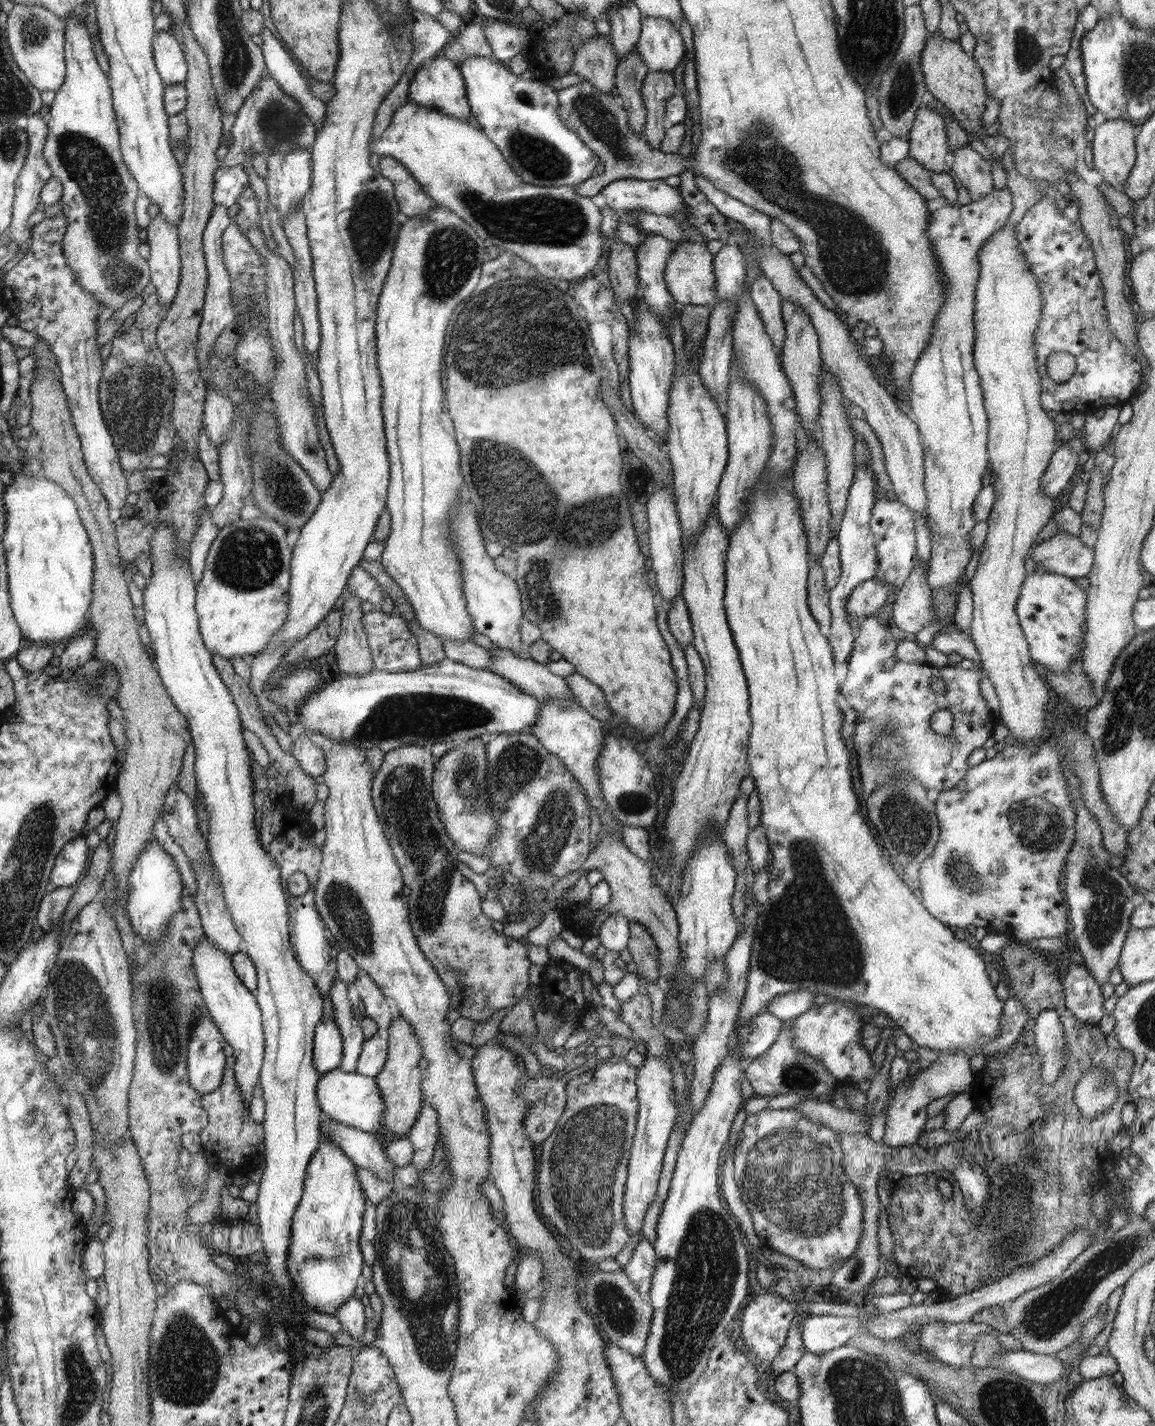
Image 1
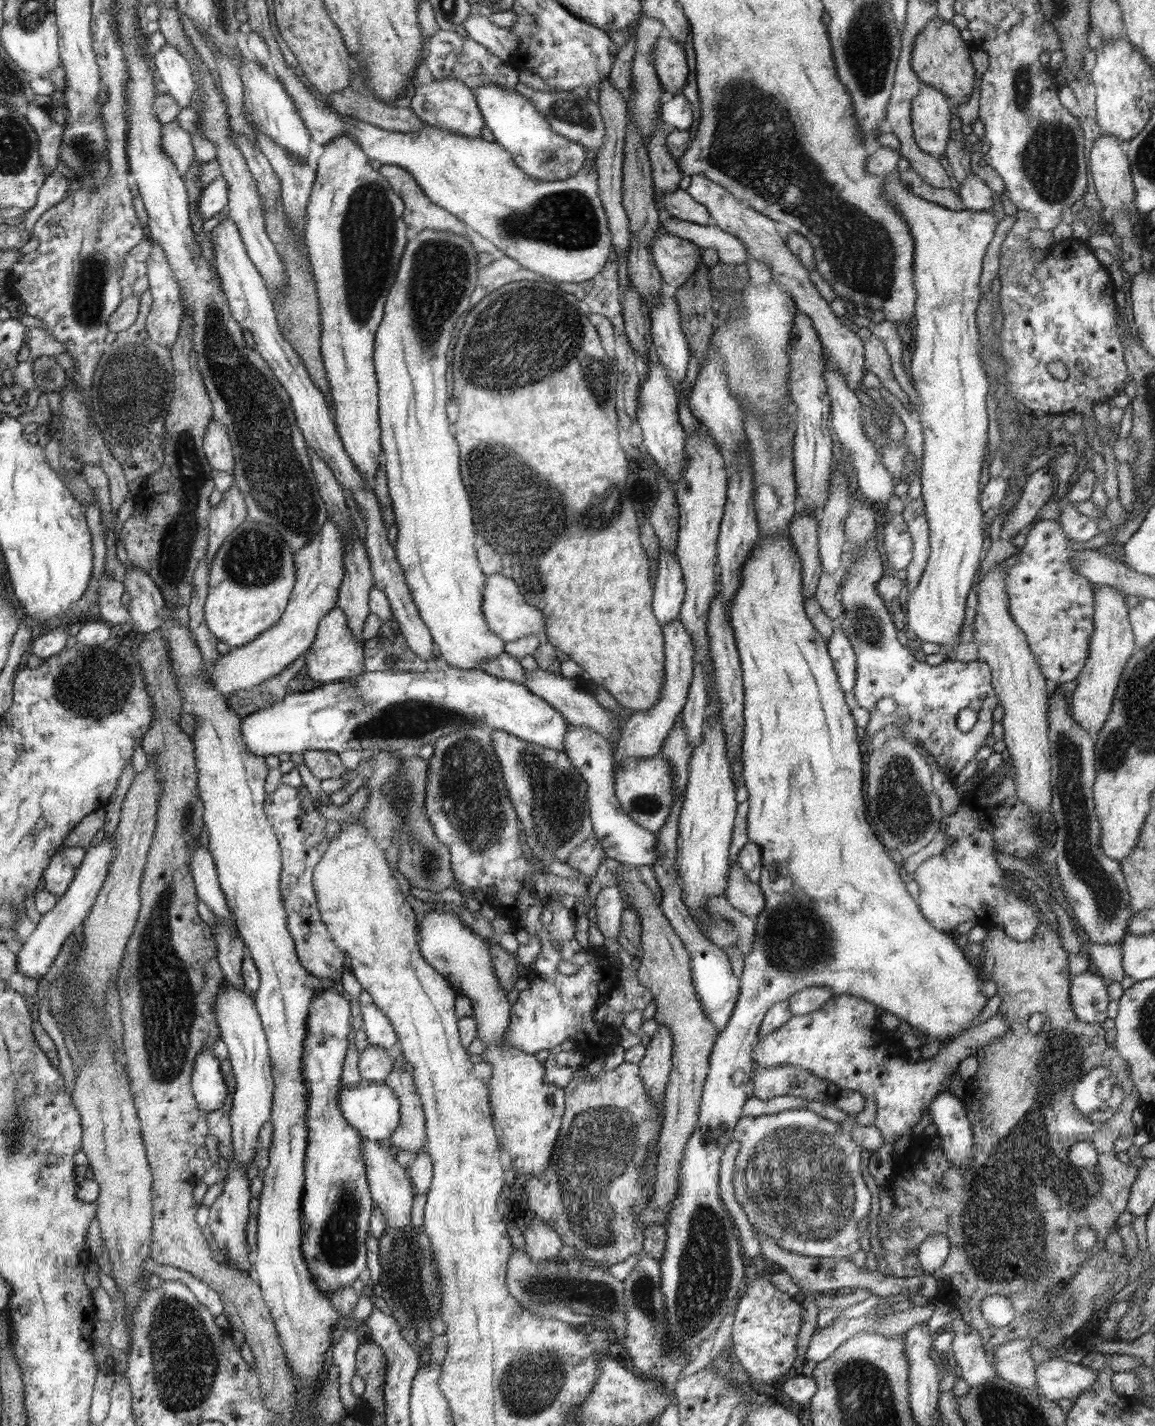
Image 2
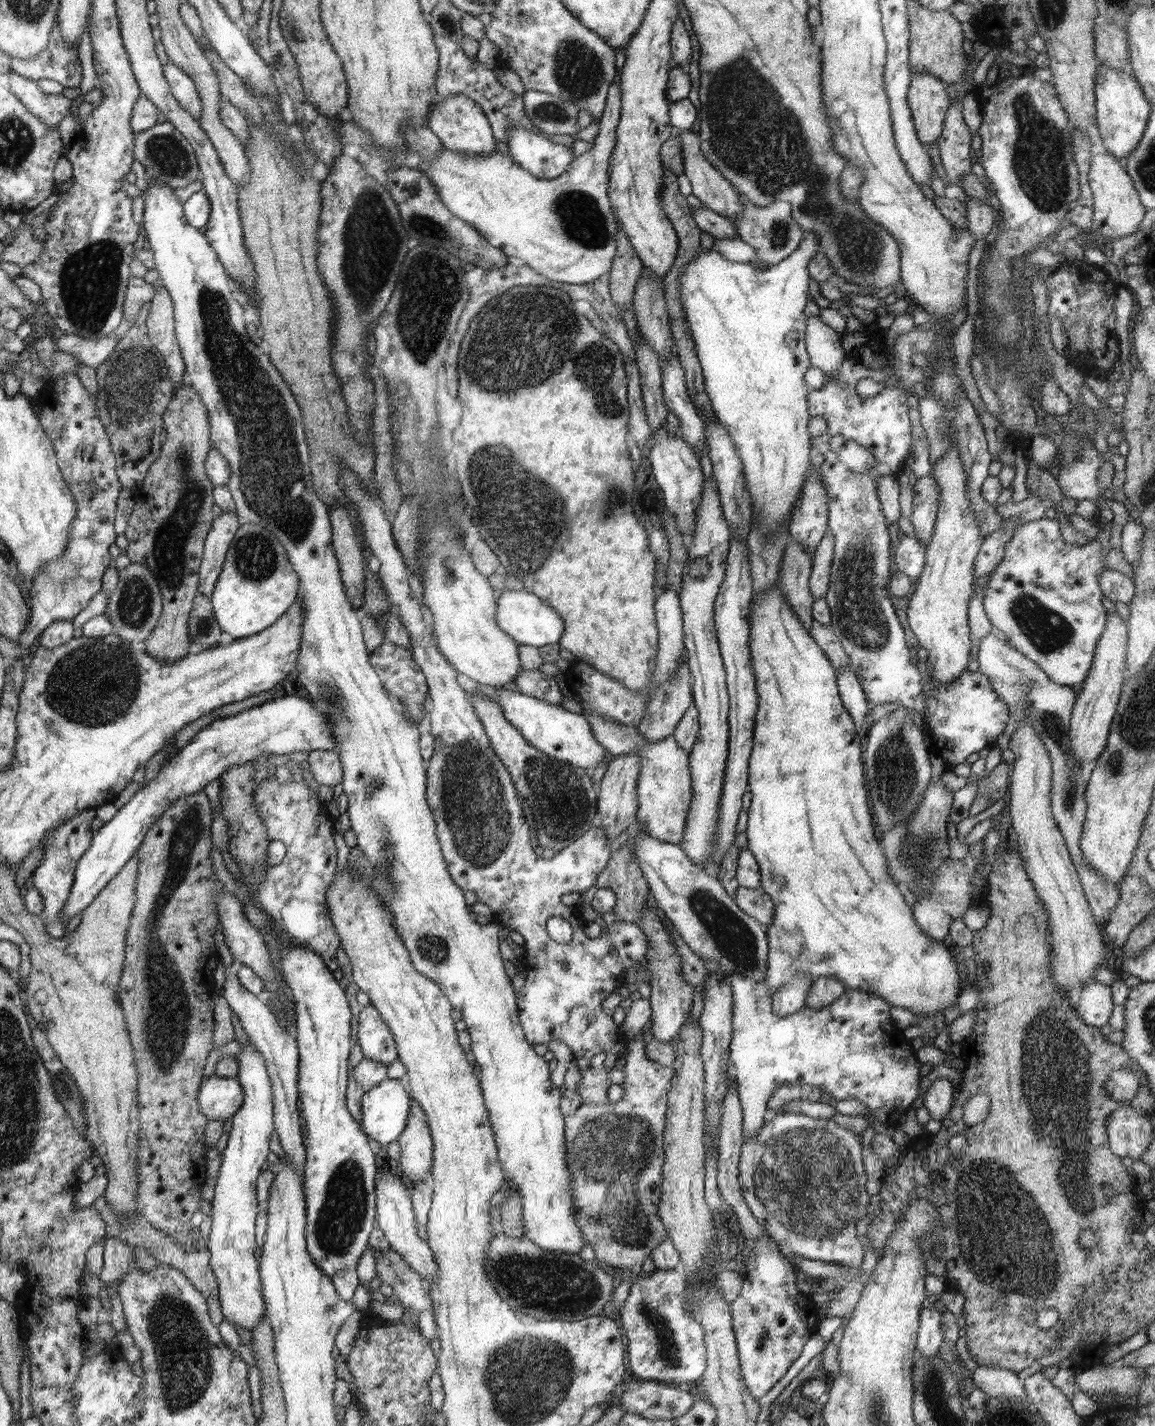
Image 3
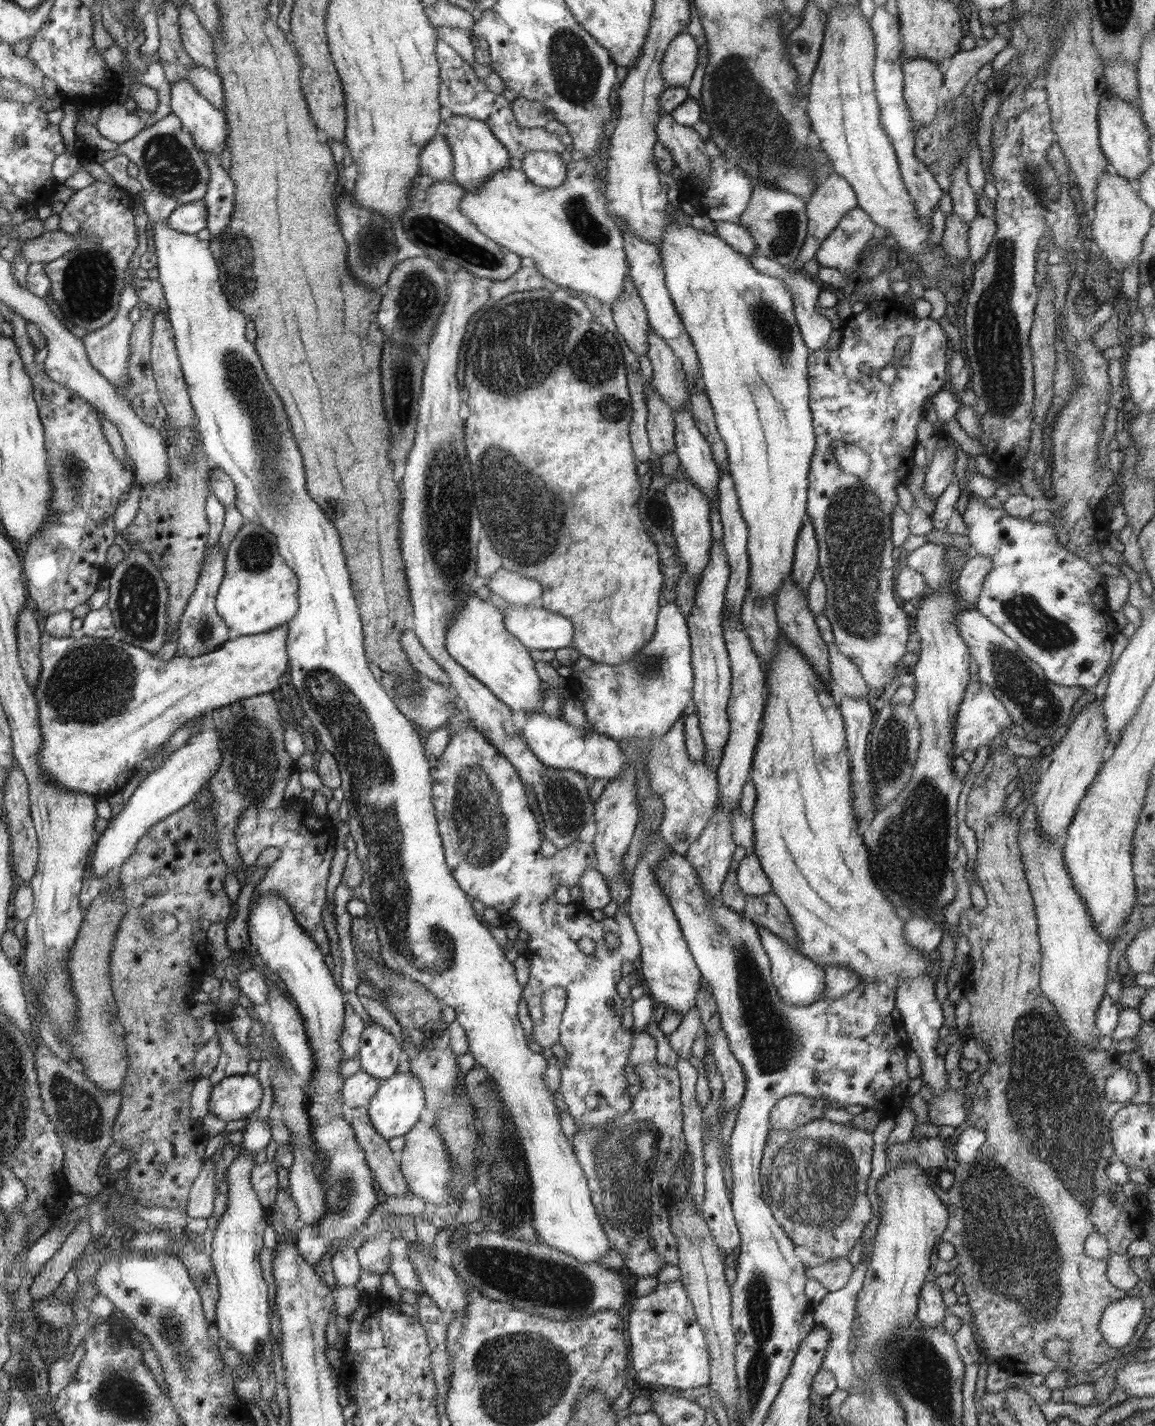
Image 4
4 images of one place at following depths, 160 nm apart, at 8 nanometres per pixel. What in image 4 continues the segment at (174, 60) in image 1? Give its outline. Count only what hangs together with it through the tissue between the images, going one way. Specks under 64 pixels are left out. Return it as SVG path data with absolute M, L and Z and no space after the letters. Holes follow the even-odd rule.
M176 80L171 86L171 112L180 119L183 129L191 134L192 140L200 150L221 158L229 135L227 119L222 110L214 107L205 97L202 97L197 88L194 88L188 80Z

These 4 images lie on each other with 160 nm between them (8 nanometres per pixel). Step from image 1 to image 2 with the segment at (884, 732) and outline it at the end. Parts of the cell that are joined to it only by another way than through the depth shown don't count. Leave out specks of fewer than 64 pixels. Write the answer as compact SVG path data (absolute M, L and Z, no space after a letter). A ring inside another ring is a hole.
M853 484L853 489L855 490L854 497L852 497L852 503L850 503L850 511L848 511L848 517L846 517L846 521L844 521L844 530L846 530L846 536L848 537L848 541L846 541L845 544L845 552L848 552L848 554L851 556L850 558L850 565L846 567L846 571L844 571L844 577L842 577L842 581L838 582L838 588L840 594L840 601L842 604L844 604L844 615L841 615L836 619L838 622L838 625L840 625L844 629L844 634L846 634L846 638L850 640L850 644L852 644L852 648L856 654L857 661L856 661L856 680L855 680L855 687L852 690L852 696L855 697L856 702L858 702L858 706L861 706L864 708L864 710L867 710L869 712L869 721L867 722L866 726L866 732L867 732L867 740L871 742L872 744L876 744L877 742L886 742L886 740L882 737L882 728L885 726L890 726L890 724L895 724L896 726L900 727L900 730L903 734L902 737L908 739L909 742L914 742L917 746L922 746L922 748L926 748L928 752L932 755L932 758L936 761L936 764L938 764L938 768L940 768L940 772L942 774L946 775L946 778L958 782L962 779L962 772L967 768L967 766L971 766L970 762L973 761L976 758L976 752L982 748L986 744L986 740L988 740L988 736L991 736L991 728L992 723L994 722L994 718L992 717L993 710L999 706L998 699L995 693L995 690L993 689L993 686L991 685L991 668L986 664L985 662L982 662L980 660L978 661L969 661L969 662L962 662L962 661L956 661L956 660L945 660L943 663L937 666L932 666L926 661L920 662L912 656L912 650L908 647L902 646L900 642L897 639L897 634L899 633L896 629L896 626L894 625L894 622L892 621L892 618L890 617L890 614L888 613L888 610L884 606L884 599L878 594L877 588L878 588L878 582L884 578L886 575L886 572L884 572L884 566L882 563L882 560L880 558L880 552L877 550L877 540L876 540L876 510L874 510L875 505L870 500L866 500L866 498L856 489L856 486ZM882 698L894 698L896 700L896 704L898 704L897 710L892 713L891 715L884 715L883 713L880 713L880 711L876 708L876 702L878 700L882 700ZM962 708L971 708L972 710L976 711L976 714L978 714L978 725L974 726L973 730L969 733L962 732L958 729L956 726L956 716ZM903 717L908 717L907 723L905 725L900 724L900 720Z

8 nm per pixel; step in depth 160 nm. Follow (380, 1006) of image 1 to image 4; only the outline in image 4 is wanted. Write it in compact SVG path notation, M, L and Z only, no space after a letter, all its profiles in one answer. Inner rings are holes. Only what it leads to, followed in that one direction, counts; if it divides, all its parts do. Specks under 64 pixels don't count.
M373 1022L365 1026L359 1046L361 1069L380 1081L398 1072L398 1059L403 1057L400 1042L386 1028Z

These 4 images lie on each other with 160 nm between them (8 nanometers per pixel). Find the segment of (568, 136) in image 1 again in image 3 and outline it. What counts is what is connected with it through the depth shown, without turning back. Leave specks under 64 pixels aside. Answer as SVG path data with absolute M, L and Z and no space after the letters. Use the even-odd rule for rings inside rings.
M512 127L507 132L507 145L512 160L539 179L558 178L570 169L575 158L572 147L558 144L542 131L533 131L524 127Z

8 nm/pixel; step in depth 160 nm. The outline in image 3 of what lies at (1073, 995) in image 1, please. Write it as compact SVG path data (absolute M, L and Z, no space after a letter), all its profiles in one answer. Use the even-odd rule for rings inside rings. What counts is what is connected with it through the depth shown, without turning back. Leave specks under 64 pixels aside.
M1088 980L1080 992L1080 1001L1075 1010L1085 1024L1102 1028L1108 1024L1115 1007L1111 986Z

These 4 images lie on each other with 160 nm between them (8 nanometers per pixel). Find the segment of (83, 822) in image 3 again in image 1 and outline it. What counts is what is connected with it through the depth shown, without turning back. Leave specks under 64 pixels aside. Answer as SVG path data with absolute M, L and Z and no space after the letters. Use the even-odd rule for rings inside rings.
M76 837L66 843L64 849L57 856L55 867L52 870L51 879L56 887L72 887L74 882L80 880L80 876L86 870L88 855L92 849L86 845L84 837Z

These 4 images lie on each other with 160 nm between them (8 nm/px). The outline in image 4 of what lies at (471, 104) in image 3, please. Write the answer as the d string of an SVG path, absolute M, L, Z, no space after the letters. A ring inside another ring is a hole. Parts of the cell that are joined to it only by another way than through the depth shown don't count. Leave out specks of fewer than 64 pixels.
M446 114L439 132L450 145L454 170L453 182L461 185L465 190L476 192L482 181L488 180L496 172L510 170L510 155L508 149L494 136L490 127L482 120L457 114Z

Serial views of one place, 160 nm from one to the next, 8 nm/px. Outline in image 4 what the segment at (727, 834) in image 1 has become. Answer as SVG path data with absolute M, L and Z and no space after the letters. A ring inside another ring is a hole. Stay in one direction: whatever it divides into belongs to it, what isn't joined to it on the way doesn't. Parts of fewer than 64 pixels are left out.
M774 893L749 895L745 902L745 913L752 921L783 938L791 946L797 945L797 934L787 908Z

